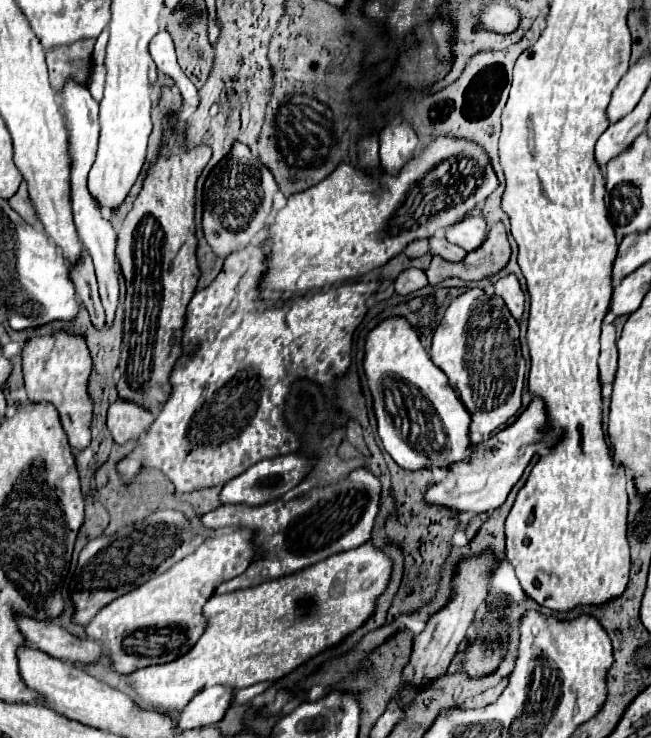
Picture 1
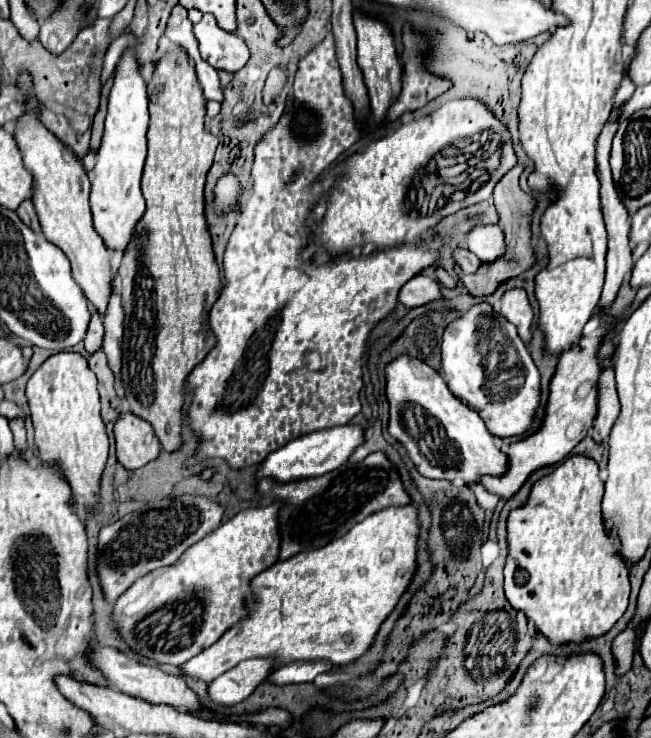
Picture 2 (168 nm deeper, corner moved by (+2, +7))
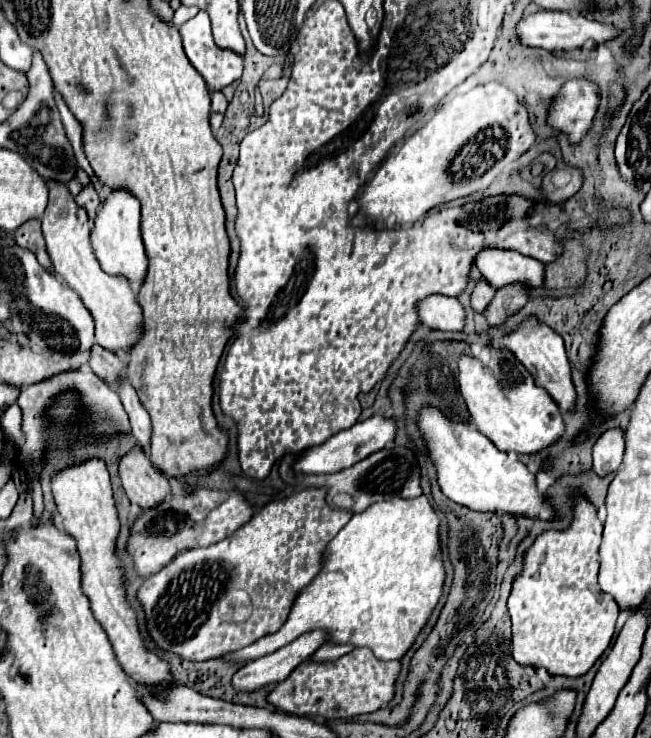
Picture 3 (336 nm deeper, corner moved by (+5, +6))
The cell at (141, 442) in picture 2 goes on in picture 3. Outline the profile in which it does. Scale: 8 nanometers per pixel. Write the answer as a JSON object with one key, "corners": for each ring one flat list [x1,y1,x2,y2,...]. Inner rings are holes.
{"corners":[[139,447,121,459,119,475,129,501,135,503,141,511,153,509,173,495,165,475,151,465,149,457,145,457]]}

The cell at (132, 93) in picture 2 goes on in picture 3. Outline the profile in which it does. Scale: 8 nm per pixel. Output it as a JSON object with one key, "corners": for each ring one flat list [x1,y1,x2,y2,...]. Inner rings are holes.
{"corners":[[111,191,107,193,107,201,99,209,95,217,95,225,91,229,91,243,103,271,109,275,125,277,133,287,143,285,147,273,147,255,139,233,139,217,141,217,139,201,131,193]]}

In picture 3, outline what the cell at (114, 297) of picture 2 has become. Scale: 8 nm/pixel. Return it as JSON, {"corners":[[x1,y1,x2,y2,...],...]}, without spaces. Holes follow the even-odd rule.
{"corners":[[119,381,119,387,115,389,123,401,123,407,129,415,133,437,137,439,137,445,143,449,145,455,149,455,149,445,151,445,151,419,143,405,139,403,139,397,135,389,127,381]]}

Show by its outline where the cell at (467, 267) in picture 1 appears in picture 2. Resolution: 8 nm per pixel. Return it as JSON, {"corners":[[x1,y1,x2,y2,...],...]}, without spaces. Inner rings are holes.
{"corners":[[514,166,494,188,494,206,498,210,498,218,500,218,500,224,502,224,502,230,504,230,504,242,506,242,504,254,500,254,492,262,482,262,482,266,474,274,462,274,464,286,474,296,492,294,502,280,522,274,534,262,532,248,530,248,530,212,532,212,534,200,532,200,532,196,528,196,520,190,520,186,518,186,520,172,522,172,522,166]]}

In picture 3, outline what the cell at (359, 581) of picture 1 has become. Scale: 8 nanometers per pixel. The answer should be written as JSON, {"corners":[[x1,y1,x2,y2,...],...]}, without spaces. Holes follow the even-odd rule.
{"corners":[[425,495,415,499,391,499,383,503,373,503,363,513,355,513,353,519,327,545,325,565,321,573,311,581,307,589,301,591,289,613,287,623,273,637,263,637,255,641,255,645,249,645,239,653,229,653,225,659,247,661,263,657,313,629,327,629,331,635,331,643,351,643,355,647,369,647,375,657,383,661,401,659,413,647,417,635,427,625,443,593,445,567,439,545,439,525,439,517]]}

